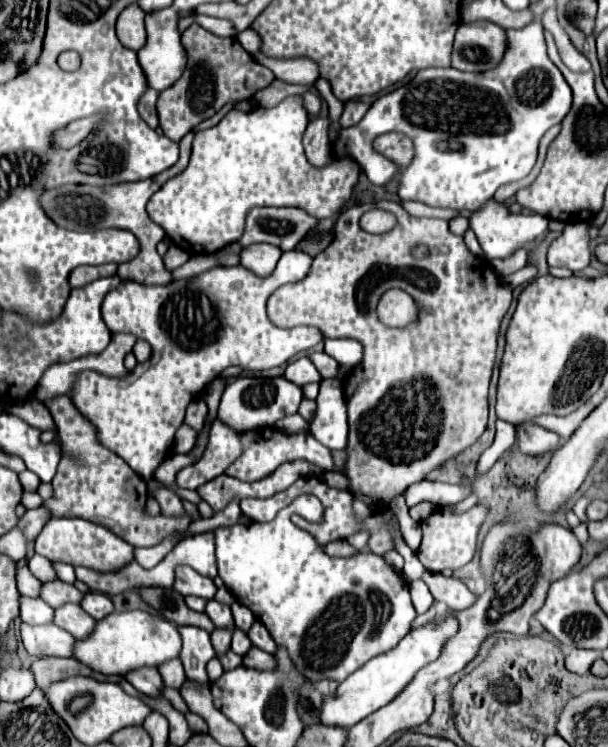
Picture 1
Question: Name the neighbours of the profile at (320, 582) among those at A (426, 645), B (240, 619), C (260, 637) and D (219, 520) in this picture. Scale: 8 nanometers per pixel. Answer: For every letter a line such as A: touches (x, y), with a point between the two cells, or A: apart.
A: touches (375, 656)
B: touches (246, 607)
C: touches (267, 630)
D: touches (225, 526)

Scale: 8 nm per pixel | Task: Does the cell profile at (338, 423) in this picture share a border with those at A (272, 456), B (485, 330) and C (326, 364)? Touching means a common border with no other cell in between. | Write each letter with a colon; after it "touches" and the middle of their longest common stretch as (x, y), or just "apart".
A: touches (318, 441)
B: touches (346, 412)
C: touches (331, 378)

